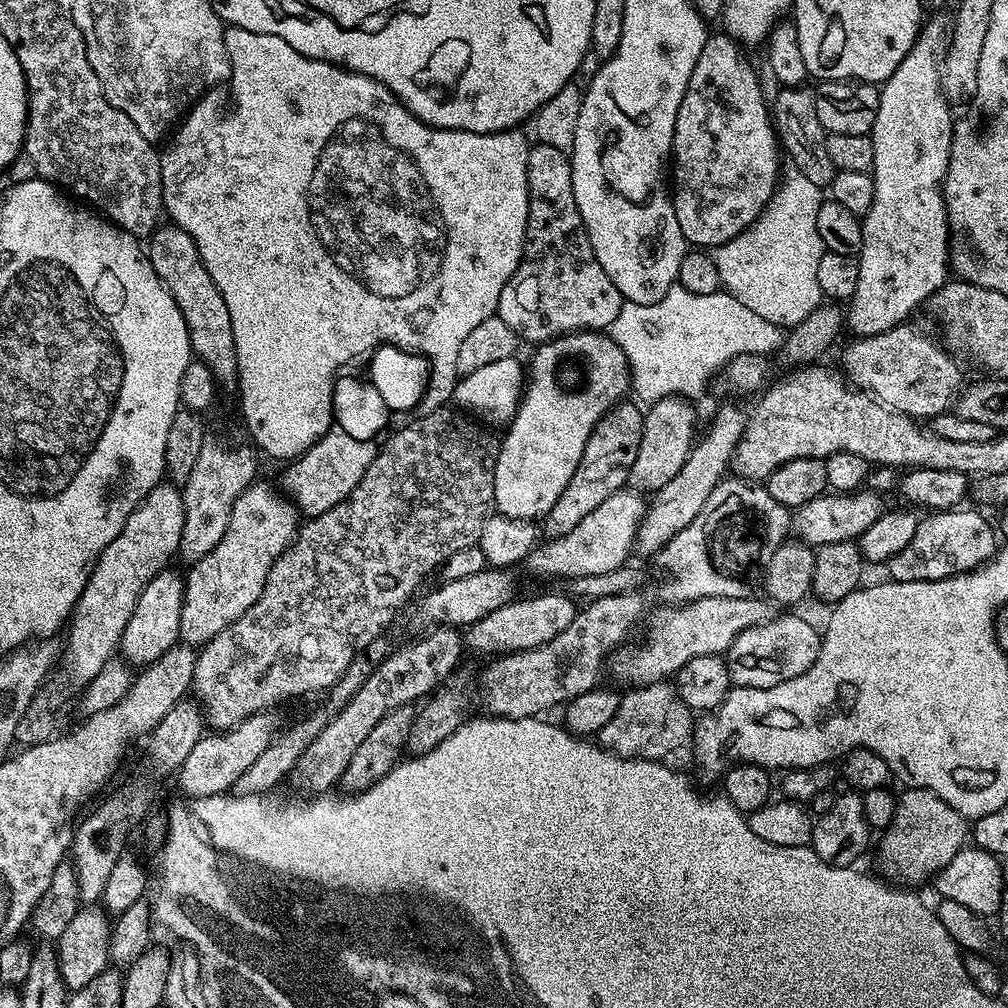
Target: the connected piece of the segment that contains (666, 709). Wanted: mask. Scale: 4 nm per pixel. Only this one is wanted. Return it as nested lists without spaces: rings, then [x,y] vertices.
[[[668,682],[632,686],[620,697],[620,705],[614,718],[602,726],[598,743],[605,752],[624,760],[663,761],[675,748],[689,743],[694,732],[694,712],[684,705],[680,695]]]

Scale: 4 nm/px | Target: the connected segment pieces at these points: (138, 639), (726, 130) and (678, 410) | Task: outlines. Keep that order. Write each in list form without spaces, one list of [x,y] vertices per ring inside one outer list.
[[[172,570],[159,572],[148,583],[146,590],[138,594],[138,606],[134,606],[134,614],[130,614],[130,622],[126,622],[126,630],[118,645],[119,655],[129,665],[147,666],[176,647],[180,637],[183,601],[184,576],[175,576]]]
[[[727,34],[709,35],[706,46],[690,74],[682,106],[674,122],[671,163],[676,163],[676,188],[671,193],[678,226],[682,226],[685,241],[692,246],[717,246],[744,232],[744,224],[761,214],[761,205],[771,191],[772,173],[780,161],[778,137],[769,105],[764,104],[764,92],[756,72],[748,68],[744,76],[736,72],[741,49],[737,41]]]
[[[668,397],[665,400],[655,401],[649,407],[652,409],[644,412],[644,430],[642,442],[638,446],[638,458],[634,458],[634,466],[630,466],[628,475],[627,487],[631,491],[637,494],[654,494],[659,488],[666,486],[666,482],[670,482],[670,478],[674,478],[674,474],[678,474],[682,470],[686,458],[692,453],[694,447],[692,434],[696,428],[696,412],[688,404],[691,403],[687,399]]]

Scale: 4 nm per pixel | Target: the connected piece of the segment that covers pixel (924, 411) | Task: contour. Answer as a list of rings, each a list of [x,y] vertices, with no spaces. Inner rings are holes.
[[[905,322],[882,334],[861,336],[849,341],[840,356],[844,363],[843,371],[849,377],[852,375],[857,380],[855,383],[881,404],[913,418],[935,418],[951,409],[948,407],[960,388],[960,368],[940,349],[940,340],[938,342],[934,337],[927,336],[912,322]]]

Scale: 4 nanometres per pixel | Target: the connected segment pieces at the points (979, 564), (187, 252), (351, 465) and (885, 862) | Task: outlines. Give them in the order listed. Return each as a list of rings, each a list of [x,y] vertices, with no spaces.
[[[936,510],[932,516],[921,519],[914,538],[898,554],[886,562],[889,577],[902,582],[922,582],[923,580],[945,580],[951,576],[962,576],[983,568],[998,551],[998,532],[988,525],[984,516],[976,512],[961,510]]]
[[[171,222],[165,225],[165,228],[157,227],[147,241],[148,261],[154,266],[154,274],[158,274],[158,278],[174,298],[178,310],[182,310],[182,318],[188,327],[193,357],[199,358],[211,370],[217,385],[235,385],[240,371],[236,361],[234,330],[230,326],[230,310],[218,286],[210,278],[202,258],[196,252],[196,243],[190,238],[190,234],[186,234]]]
[[[333,426],[322,439],[310,445],[285,467],[289,468],[280,476],[280,484],[284,487],[283,495],[291,501],[301,517],[311,518],[326,514],[326,510],[338,506],[338,502],[342,502],[352,493],[354,486],[362,482],[377,451],[377,445],[373,441],[358,441],[353,435]]]
[[[905,787],[903,791],[904,793],[899,793],[891,826],[883,829],[881,836],[884,837],[881,838],[880,849],[876,852],[876,864],[880,867],[879,875],[885,881],[896,886],[916,886],[912,884],[920,884],[923,880],[931,881],[937,873],[944,871],[951,859],[965,847],[964,835],[967,832],[969,835],[970,824],[965,816],[958,814],[958,810],[951,808],[945,800],[938,798],[938,794],[930,790]]]

